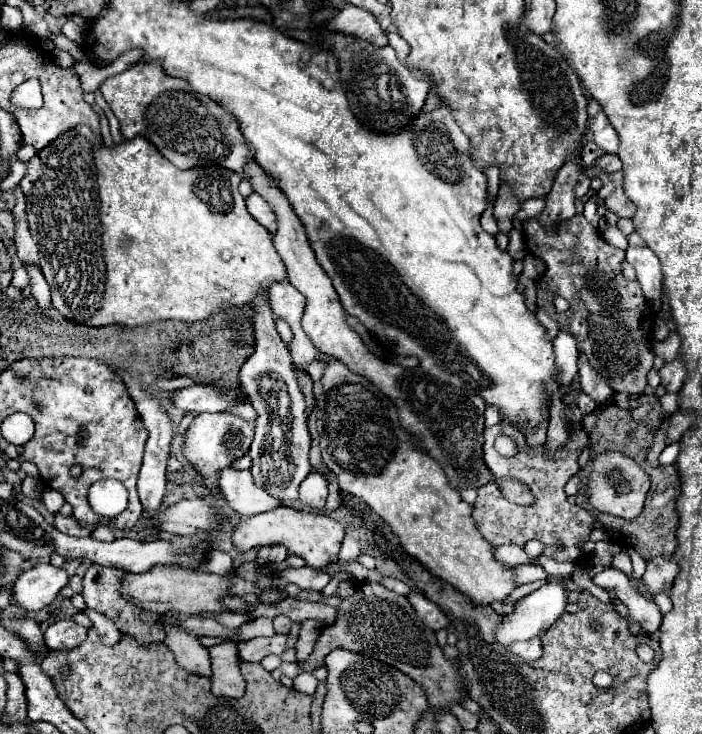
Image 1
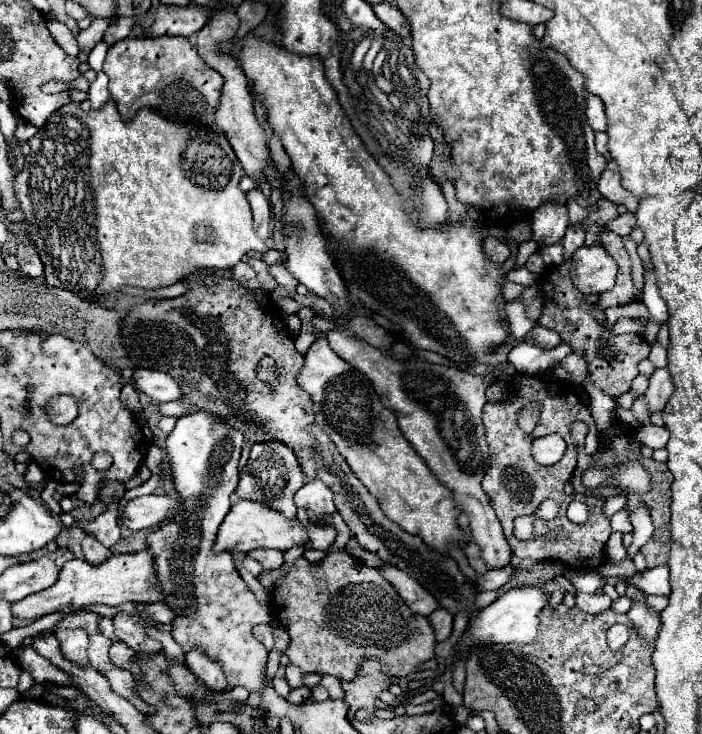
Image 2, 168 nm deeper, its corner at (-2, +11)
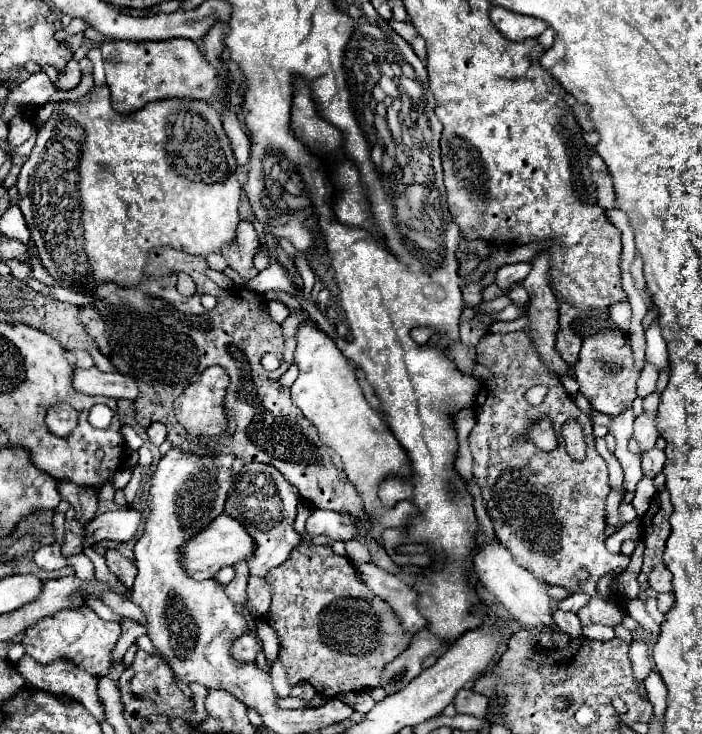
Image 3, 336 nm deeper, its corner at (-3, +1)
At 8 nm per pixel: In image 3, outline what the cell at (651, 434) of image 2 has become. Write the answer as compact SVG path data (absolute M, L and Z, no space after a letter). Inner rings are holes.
M652 448L648 452L642 454L642 470L644 476L648 478L656 478L664 468L664 452L658 448Z

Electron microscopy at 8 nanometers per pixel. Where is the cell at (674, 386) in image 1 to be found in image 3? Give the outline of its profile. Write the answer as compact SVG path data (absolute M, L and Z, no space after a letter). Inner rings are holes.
M646 414L638 416L636 422L634 422L634 438L638 440L642 452L654 448L656 438L658 438L656 426L654 426L654 418L650 418L650 416L646 416Z

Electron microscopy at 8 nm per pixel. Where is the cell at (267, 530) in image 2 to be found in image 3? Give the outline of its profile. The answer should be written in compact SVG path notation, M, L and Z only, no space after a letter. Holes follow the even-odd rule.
M220 514L206 528L202 528L188 542L184 542L184 546L180 546L180 562L190 578L206 580L206 578L212 578L220 568L232 566L238 560L250 558L252 550L254 550L254 544L250 534L246 534L244 526L240 526L240 522L236 522L234 518L228 518L228 514Z

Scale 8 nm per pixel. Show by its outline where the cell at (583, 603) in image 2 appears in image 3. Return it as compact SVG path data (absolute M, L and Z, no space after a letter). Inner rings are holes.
M588 624L582 628L582 634L590 640L600 640L600 642L608 642L614 638L614 630L604 624Z

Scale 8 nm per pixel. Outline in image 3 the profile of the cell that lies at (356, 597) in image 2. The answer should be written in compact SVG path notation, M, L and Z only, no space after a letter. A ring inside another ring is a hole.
M302 540L284 564L268 572L268 584L272 594L268 624L278 634L278 660L288 674L290 686L308 682L316 688L318 694L326 698L380 686L380 674L384 666L392 662L400 652L404 652L412 640L412 634L402 630L390 606L360 582L350 560L346 556L336 556L330 546L316 546Z

